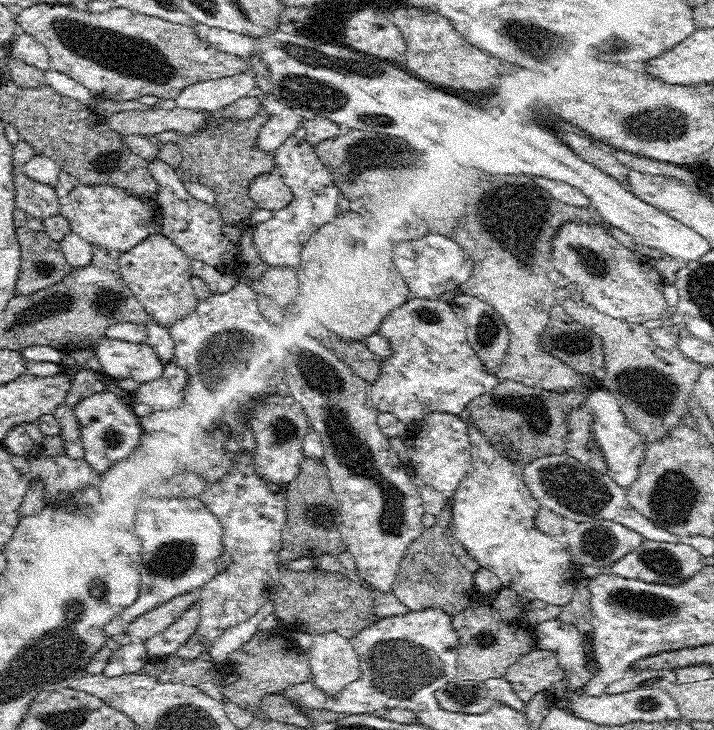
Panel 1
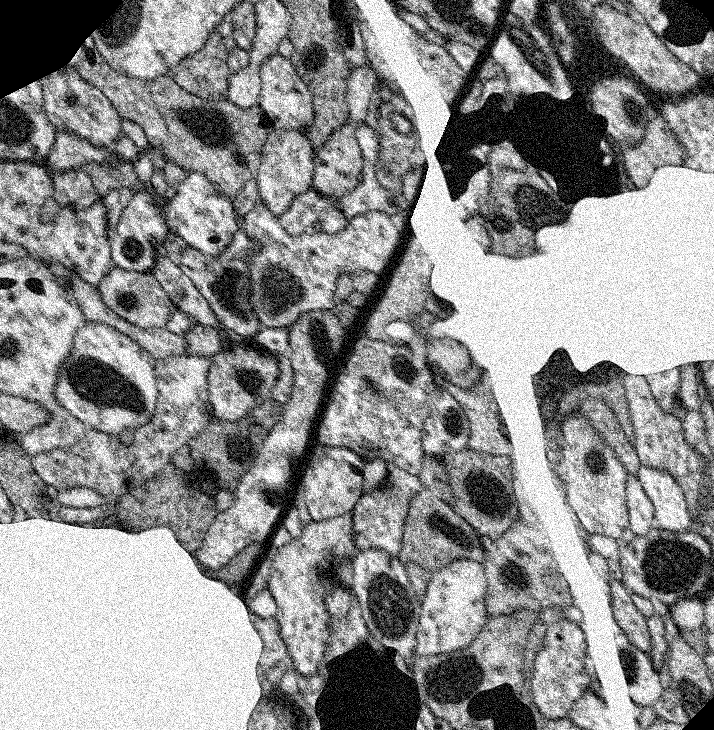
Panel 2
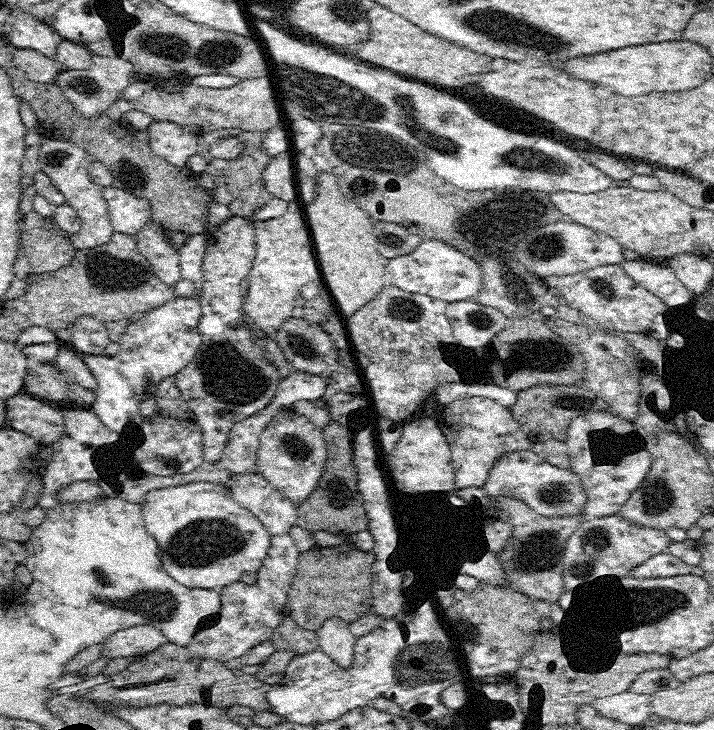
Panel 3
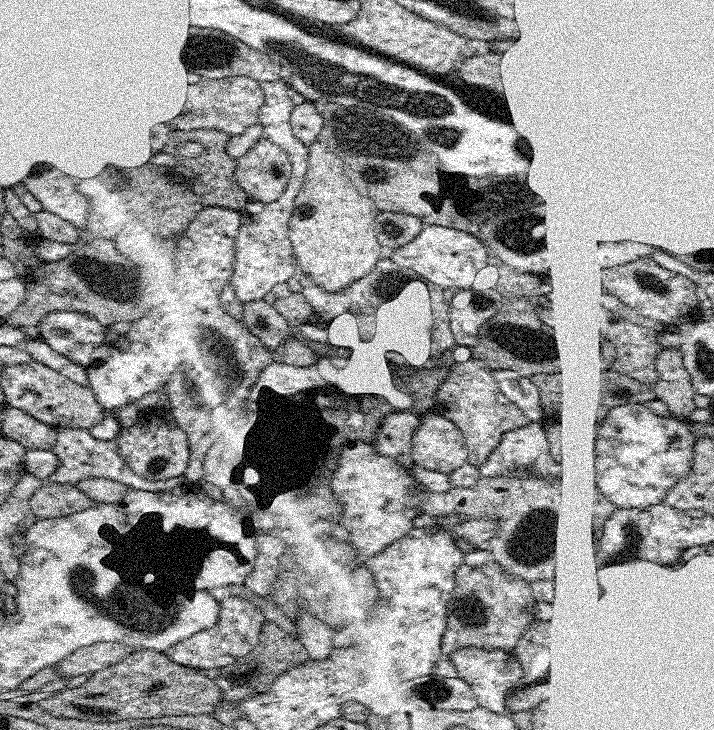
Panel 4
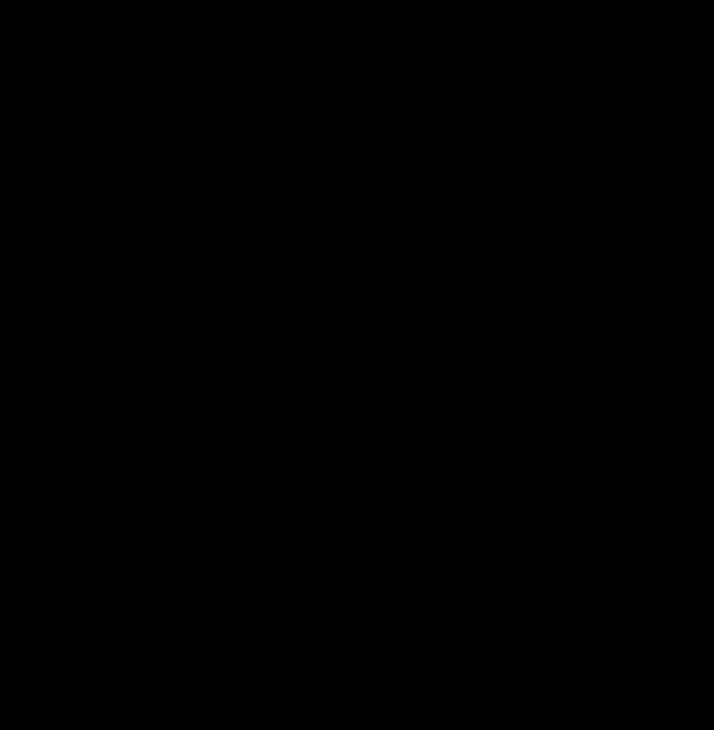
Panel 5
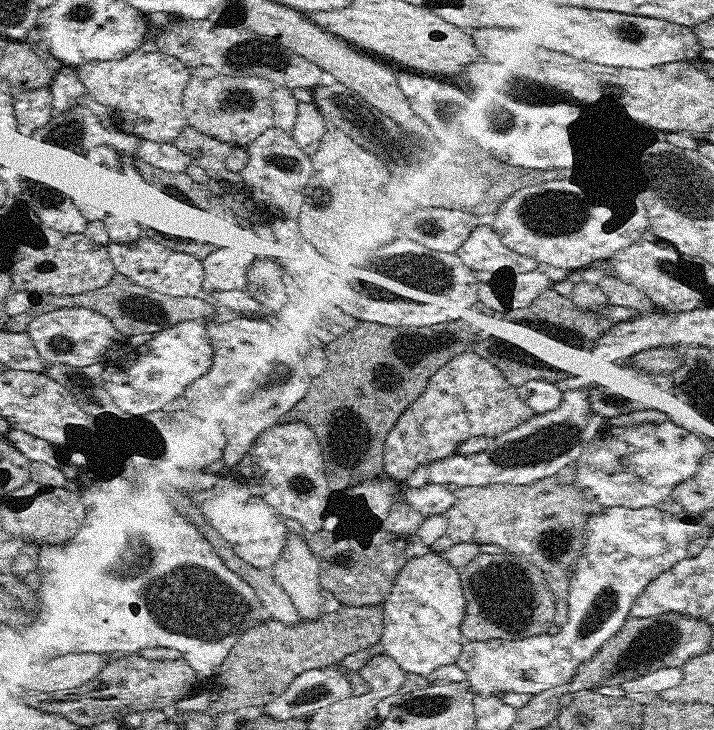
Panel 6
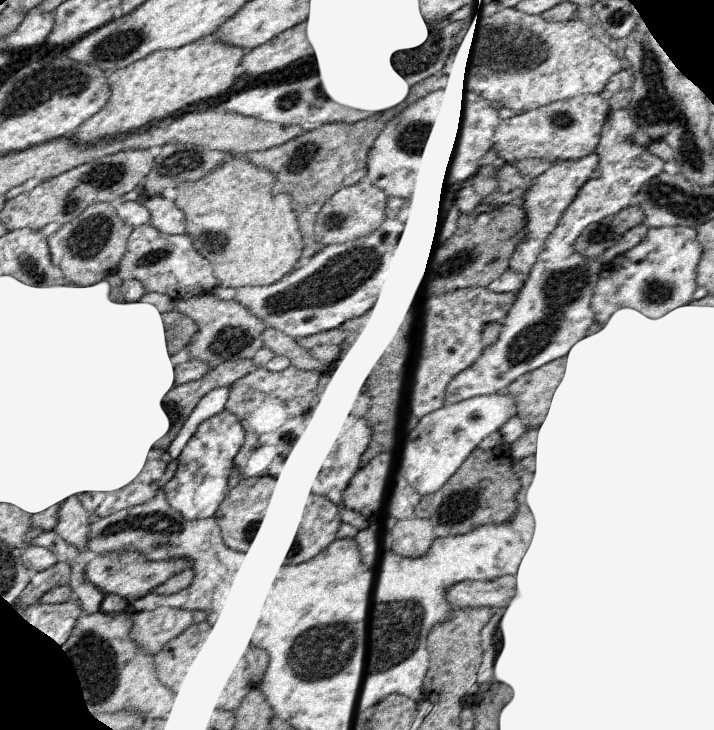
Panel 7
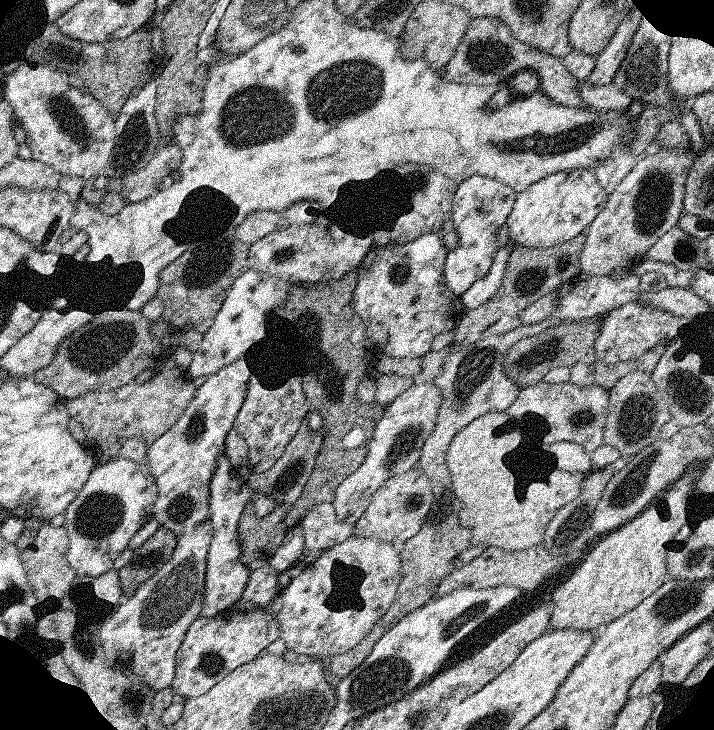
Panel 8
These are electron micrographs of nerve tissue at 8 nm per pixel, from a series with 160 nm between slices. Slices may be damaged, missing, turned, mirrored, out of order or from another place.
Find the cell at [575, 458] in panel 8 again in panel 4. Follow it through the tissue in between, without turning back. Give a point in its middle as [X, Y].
[307, 124]

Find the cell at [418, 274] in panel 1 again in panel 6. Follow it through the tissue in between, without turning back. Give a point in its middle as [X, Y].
[484, 252]

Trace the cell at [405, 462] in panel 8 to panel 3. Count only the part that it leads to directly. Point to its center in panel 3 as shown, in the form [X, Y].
[411, 349]

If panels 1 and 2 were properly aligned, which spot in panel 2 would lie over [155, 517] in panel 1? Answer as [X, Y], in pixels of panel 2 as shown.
[95, 342]

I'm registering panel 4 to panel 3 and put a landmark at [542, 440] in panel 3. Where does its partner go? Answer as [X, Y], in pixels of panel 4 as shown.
[543, 428]

